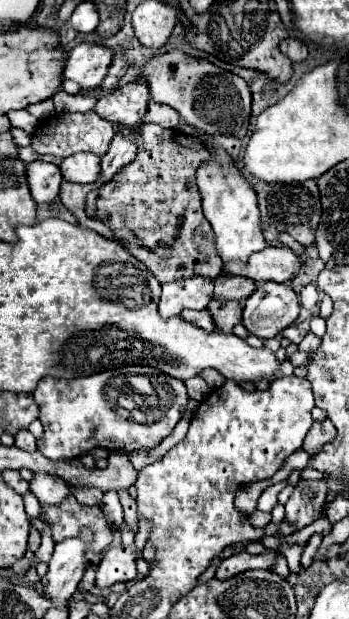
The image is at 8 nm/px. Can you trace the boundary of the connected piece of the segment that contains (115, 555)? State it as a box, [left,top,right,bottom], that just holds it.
[97,545,141,587]

